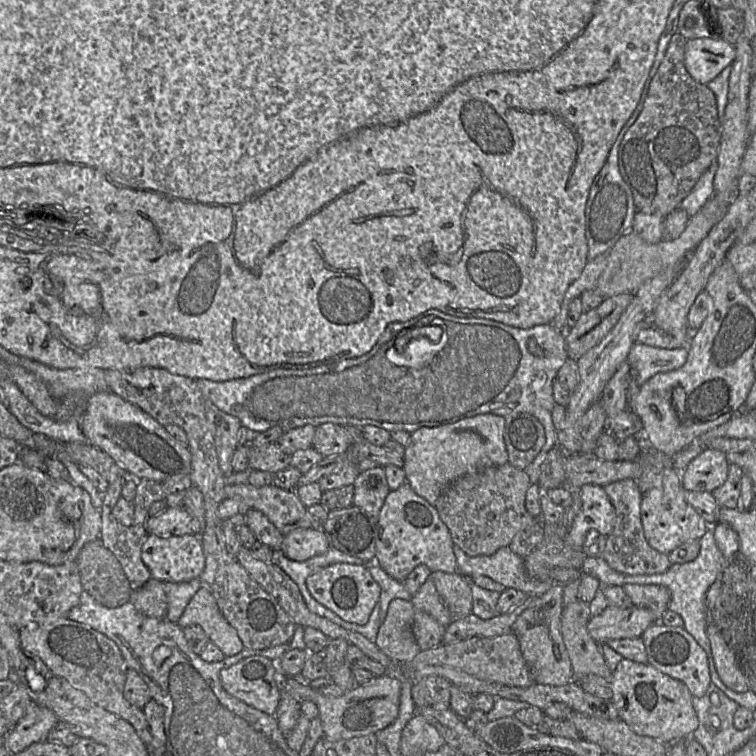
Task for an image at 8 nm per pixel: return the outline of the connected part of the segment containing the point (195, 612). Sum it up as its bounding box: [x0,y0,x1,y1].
[176,588,245,656]

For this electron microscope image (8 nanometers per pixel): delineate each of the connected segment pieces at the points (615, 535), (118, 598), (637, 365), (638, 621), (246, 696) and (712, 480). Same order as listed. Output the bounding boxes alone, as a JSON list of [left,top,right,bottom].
[[602,479,672,575],[75,538,135,607],[627,341,687,386],[587,606,655,645],[220,656,280,714],[681,447,730,492]]

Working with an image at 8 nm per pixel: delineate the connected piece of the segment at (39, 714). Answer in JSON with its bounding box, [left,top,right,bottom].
[1,703,58,754]

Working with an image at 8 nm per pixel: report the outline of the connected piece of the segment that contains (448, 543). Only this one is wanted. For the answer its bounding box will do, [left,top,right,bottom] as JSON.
[374,483,457,582]

